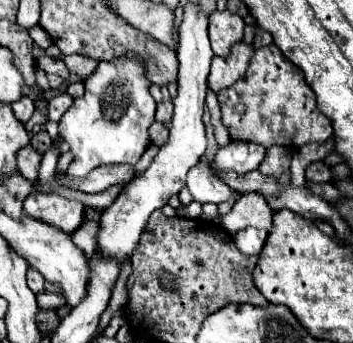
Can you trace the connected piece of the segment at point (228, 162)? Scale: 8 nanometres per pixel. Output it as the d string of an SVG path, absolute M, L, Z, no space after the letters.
M231 141L229 145L217 149L213 165L223 173L227 171L249 173L259 167L263 157L265 157L263 145L249 143L249 141Z

